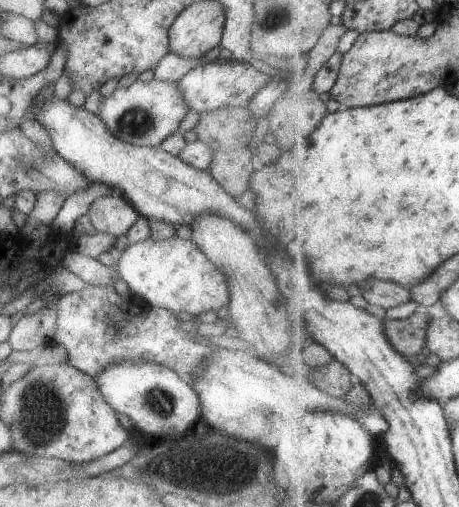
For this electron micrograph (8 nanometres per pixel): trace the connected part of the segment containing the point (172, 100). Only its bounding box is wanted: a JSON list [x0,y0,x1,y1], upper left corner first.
[95,78,188,147]

